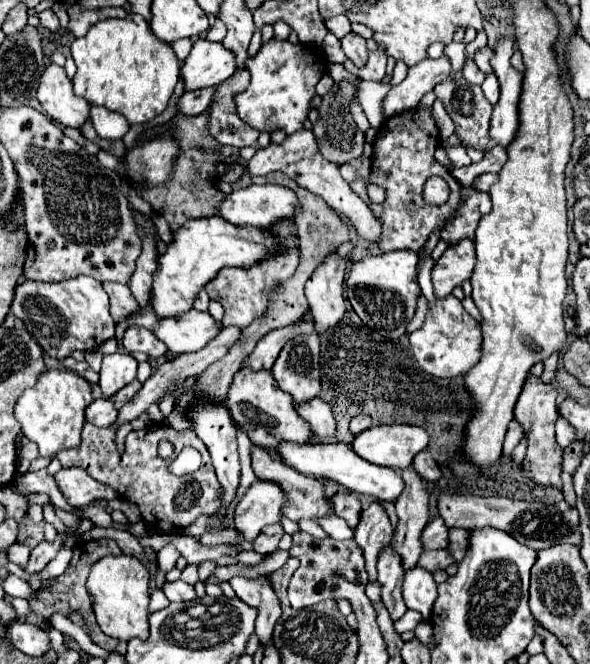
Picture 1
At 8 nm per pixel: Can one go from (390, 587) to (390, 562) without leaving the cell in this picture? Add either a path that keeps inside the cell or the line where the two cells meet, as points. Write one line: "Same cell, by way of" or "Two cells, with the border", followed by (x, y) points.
Same cell, by way of (394, 573)

